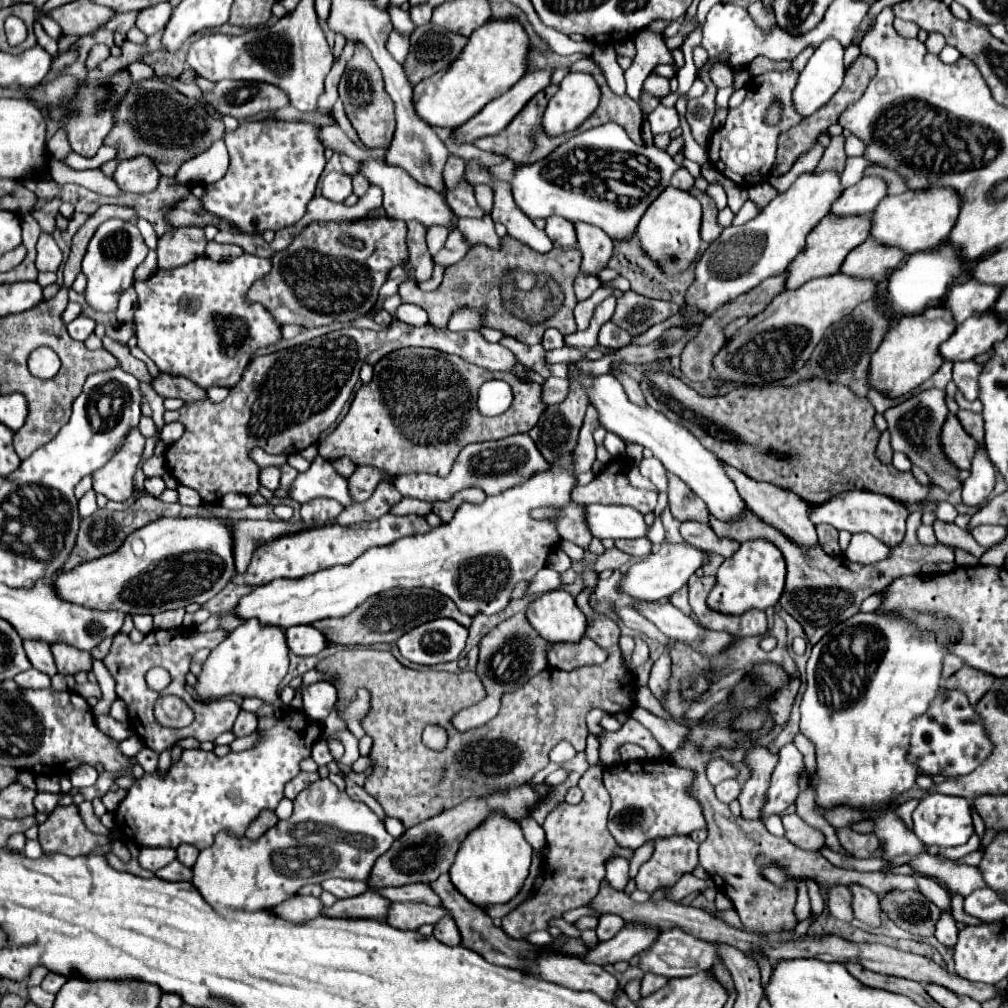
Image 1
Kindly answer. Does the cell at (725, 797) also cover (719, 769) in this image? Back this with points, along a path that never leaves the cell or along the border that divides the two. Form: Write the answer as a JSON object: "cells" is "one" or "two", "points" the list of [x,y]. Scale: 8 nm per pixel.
{"cells":"two","points":[[714,786],[718,786],[722,781],[725,781],[726,779],[738,778]]}

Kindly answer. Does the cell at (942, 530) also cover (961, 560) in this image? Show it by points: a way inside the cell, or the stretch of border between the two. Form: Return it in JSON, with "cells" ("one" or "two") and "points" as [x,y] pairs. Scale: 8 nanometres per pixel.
{"cells":"two","points":[[955,548],[963,549],[964,551],[970,553],[970,555],[974,555],[974,557],[980,559]]}

